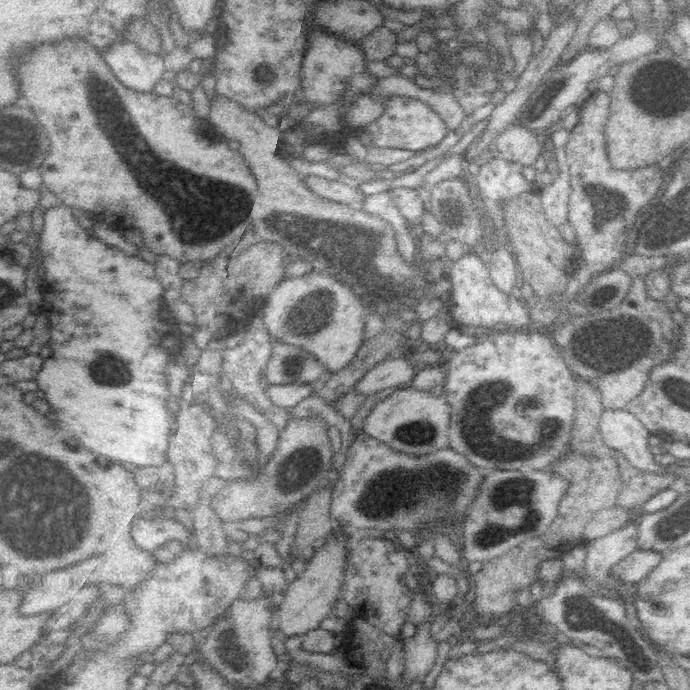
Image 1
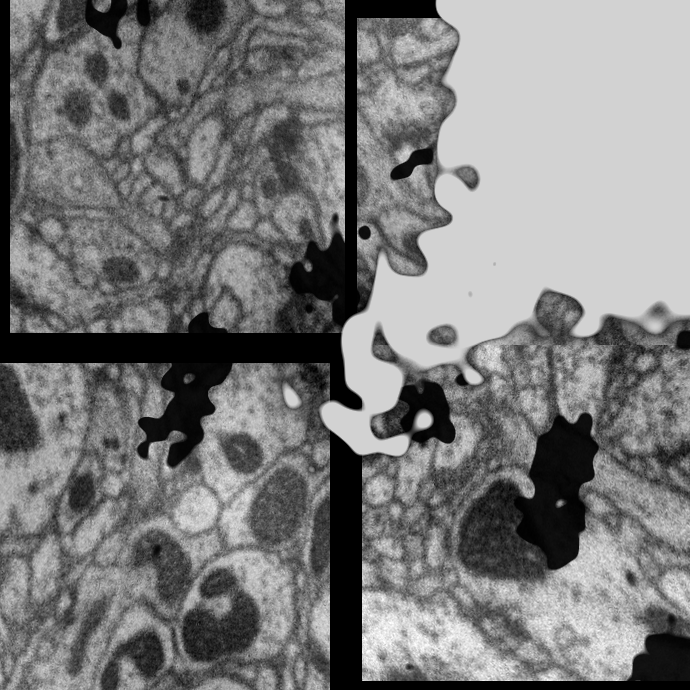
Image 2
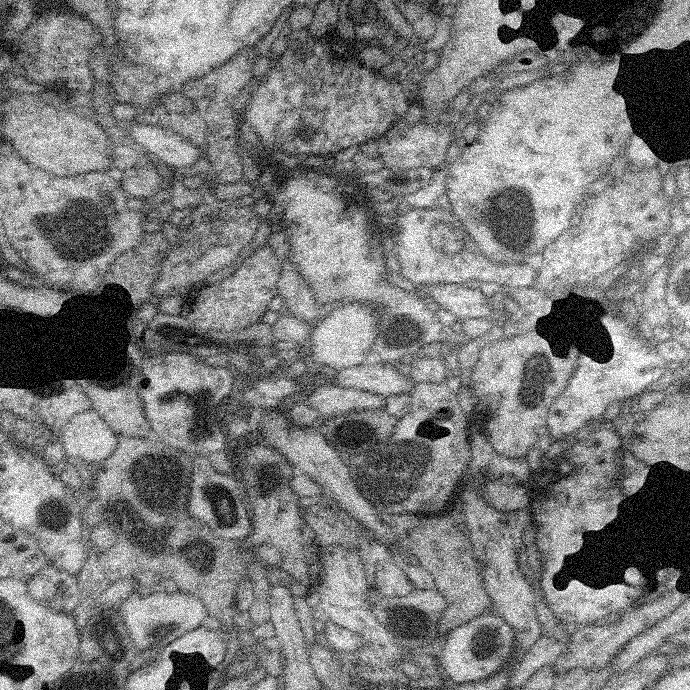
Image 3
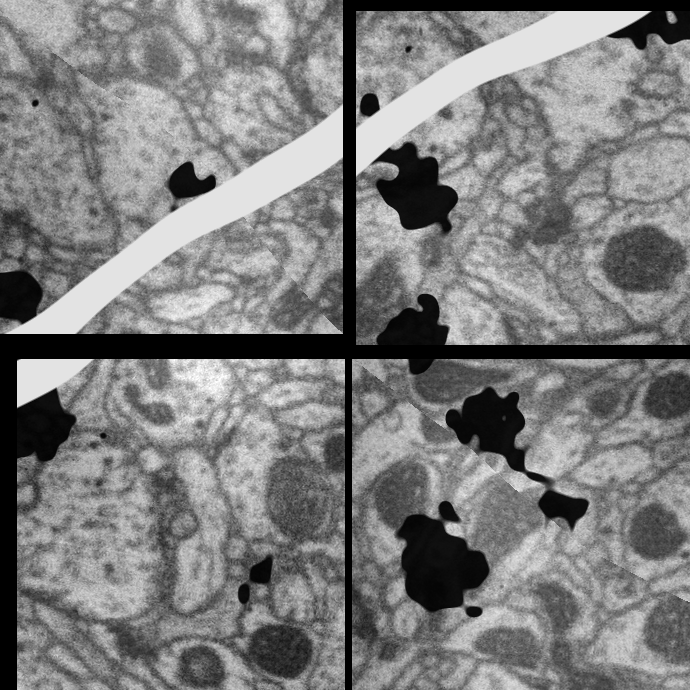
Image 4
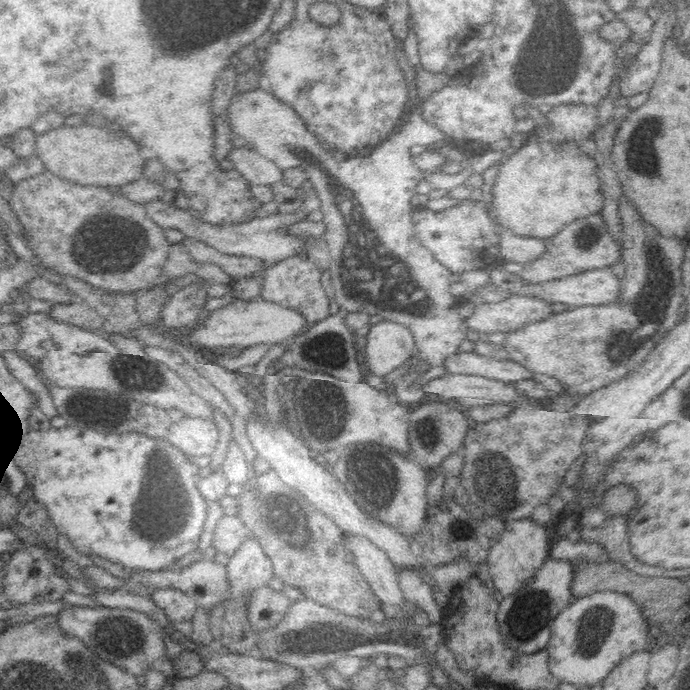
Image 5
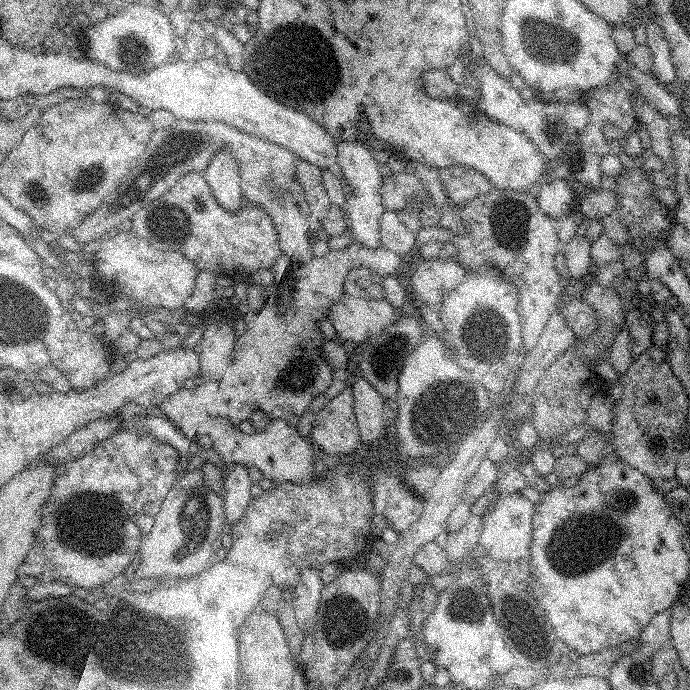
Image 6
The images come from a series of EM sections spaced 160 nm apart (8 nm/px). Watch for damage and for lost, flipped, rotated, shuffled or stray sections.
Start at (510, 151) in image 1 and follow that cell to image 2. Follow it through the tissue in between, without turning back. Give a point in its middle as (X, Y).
(165, 167)

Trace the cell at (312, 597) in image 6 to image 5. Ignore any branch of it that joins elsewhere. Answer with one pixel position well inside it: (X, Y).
(267, 239)

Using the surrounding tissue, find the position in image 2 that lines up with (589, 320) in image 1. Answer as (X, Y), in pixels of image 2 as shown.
(307, 509)

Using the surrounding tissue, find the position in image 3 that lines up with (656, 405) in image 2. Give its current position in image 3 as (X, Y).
(390, 35)

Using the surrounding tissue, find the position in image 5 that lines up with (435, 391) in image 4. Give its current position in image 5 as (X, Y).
(321, 361)

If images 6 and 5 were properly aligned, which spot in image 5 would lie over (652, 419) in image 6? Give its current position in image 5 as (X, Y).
(240, 592)

